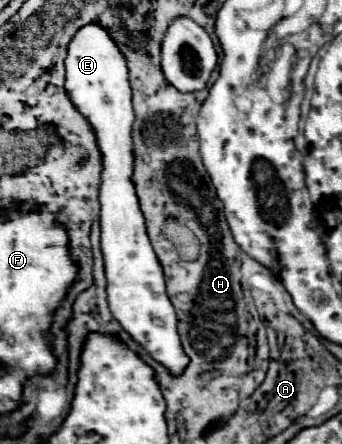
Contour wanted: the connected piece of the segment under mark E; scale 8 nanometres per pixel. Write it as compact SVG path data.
M85 24L69 42L67 52L67 94L71 102L85 114L97 134L97 144L103 154L101 176L101 248L107 274L107 296L111 314L119 324L163 366L181 374L185 368L185 352L177 334L177 318L173 304L167 298L161 264L151 248L145 232L145 220L139 210L135 188L131 182L133 172L133 106L131 88L127 78L127 62L109 32L97 24Z

